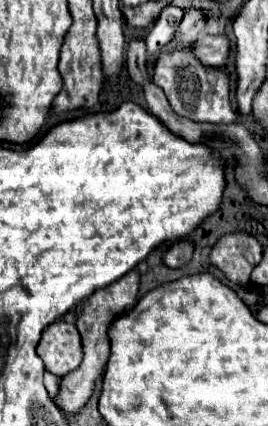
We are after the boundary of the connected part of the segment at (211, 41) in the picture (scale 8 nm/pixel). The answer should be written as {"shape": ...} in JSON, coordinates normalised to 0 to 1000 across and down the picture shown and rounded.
{"shape":[[[746,82],[724,124],[761,153],[836,157],[858,129],[858,92],[843,82]]]}

